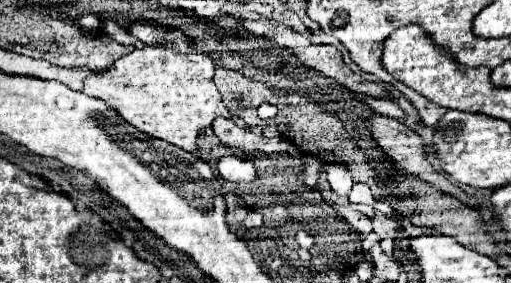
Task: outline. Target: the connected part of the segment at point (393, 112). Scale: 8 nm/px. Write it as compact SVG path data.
M357 96L359 100L365 100L375 112L379 114L385 114L387 118L395 118L395 120L405 120L407 114L393 102L393 100L373 100L369 96Z

